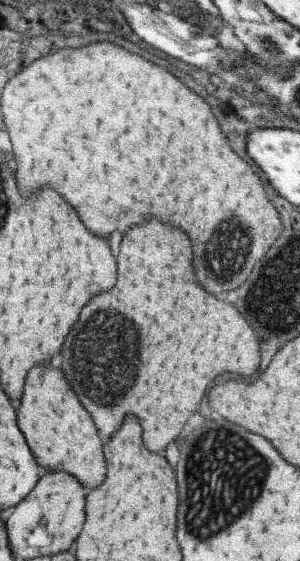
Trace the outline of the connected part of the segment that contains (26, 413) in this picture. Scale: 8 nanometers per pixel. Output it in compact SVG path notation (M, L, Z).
M50 365L32 367L24 381L24 393L20 407L16 411L16 423L22 435L26 437L26 445L32 449L36 463L46 471L64 469L72 473L80 485L86 489L94 489L104 479L104 457L102 443L98 433L90 421L90 415L76 401L74 393L66 385L62 373Z

